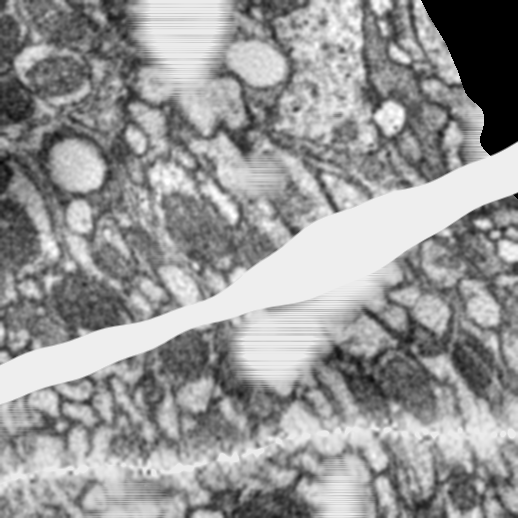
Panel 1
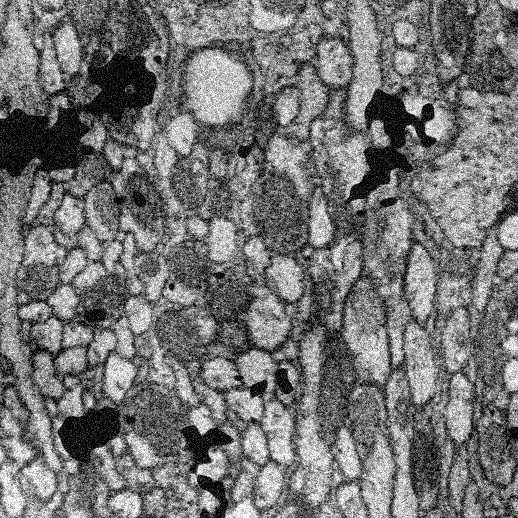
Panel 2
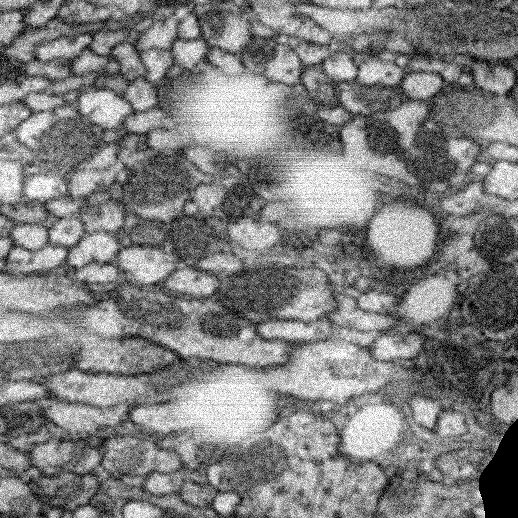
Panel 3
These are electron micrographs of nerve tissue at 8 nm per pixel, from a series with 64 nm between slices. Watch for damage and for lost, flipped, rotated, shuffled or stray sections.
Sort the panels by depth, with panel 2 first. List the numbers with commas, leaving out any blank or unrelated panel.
2, 1, 3

